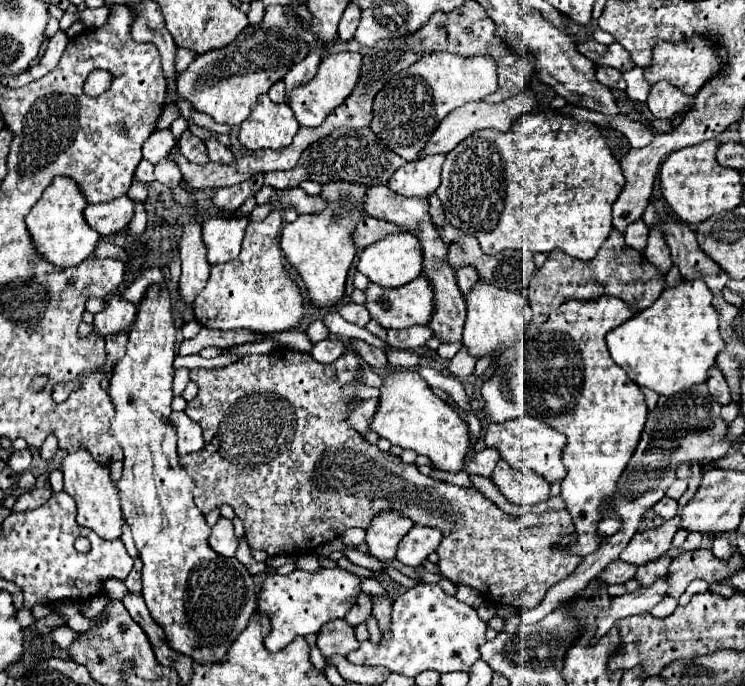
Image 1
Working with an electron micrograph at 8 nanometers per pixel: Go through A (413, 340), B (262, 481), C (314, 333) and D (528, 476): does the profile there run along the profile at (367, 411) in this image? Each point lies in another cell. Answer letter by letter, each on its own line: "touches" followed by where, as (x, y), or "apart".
A: apart
B: touches (354, 428)
C: apart
D: apart

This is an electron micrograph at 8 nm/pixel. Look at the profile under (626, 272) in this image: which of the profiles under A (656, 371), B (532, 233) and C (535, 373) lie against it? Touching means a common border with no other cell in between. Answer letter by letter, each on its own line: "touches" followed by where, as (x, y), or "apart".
A: touches (654, 300)
B: touches (580, 258)
C: touches (586, 298)

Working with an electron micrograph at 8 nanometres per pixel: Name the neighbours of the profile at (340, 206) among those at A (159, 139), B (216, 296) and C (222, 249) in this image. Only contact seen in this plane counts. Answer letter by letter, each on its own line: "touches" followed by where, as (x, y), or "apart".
A: apart
B: touches (279, 242)
C: apart

